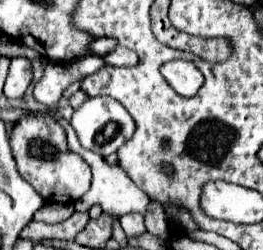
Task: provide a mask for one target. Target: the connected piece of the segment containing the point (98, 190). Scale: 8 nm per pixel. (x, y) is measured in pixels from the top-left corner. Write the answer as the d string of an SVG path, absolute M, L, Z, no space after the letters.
M44 113L44 115L54 117L54 119L64 127L67 133L69 149L76 154L78 153L78 155L82 155L82 157L88 161L88 165L92 167L92 175L94 175L94 177L92 177L92 187L90 187L90 191L76 203L76 211L90 211L92 205L100 205L104 213L114 215L114 217L122 217L122 215L126 215L126 213L142 213L142 215L148 213L150 199L146 197L146 193L144 193L142 189L138 189L138 187L132 183L132 179L130 179L118 165L108 165L100 155L96 155L96 153L92 153L92 151L83 148L78 142L76 132L68 121L64 121L62 117L58 117L58 115L54 115L54 113Z

